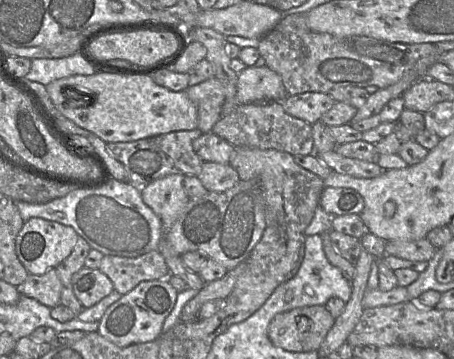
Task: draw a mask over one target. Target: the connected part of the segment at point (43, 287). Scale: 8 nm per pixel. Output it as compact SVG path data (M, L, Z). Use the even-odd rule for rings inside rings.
M55 268L41 275L29 274L18 289L21 294L35 299L51 309L61 304L62 282Z

